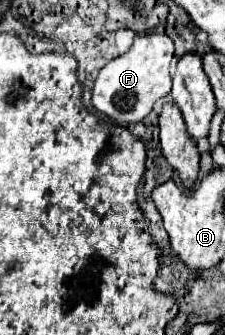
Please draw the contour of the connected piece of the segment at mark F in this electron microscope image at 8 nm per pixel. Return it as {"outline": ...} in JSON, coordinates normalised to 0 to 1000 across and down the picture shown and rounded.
{"outline":[[[698,99],[609,104],[564,158],[484,182],[449,206],[413,260],[413,319],[511,361],[618,367],[636,349],[671,337],[689,301],[760,272],[760,230],[751,230],[760,176],[769,176],[769,128],[742,104]]]}

